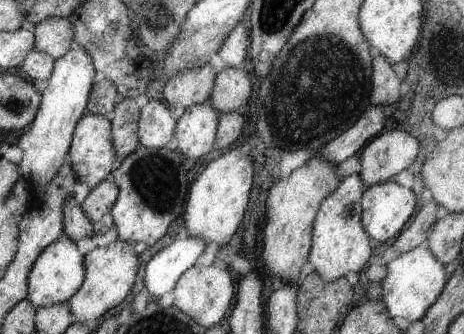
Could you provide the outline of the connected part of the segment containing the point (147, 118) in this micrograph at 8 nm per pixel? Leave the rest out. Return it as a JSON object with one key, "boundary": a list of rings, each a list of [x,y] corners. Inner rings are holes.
{"boundary":[[[163,100],[143,101],[139,121],[140,143],[148,149],[162,149],[173,144],[176,122]]]}

